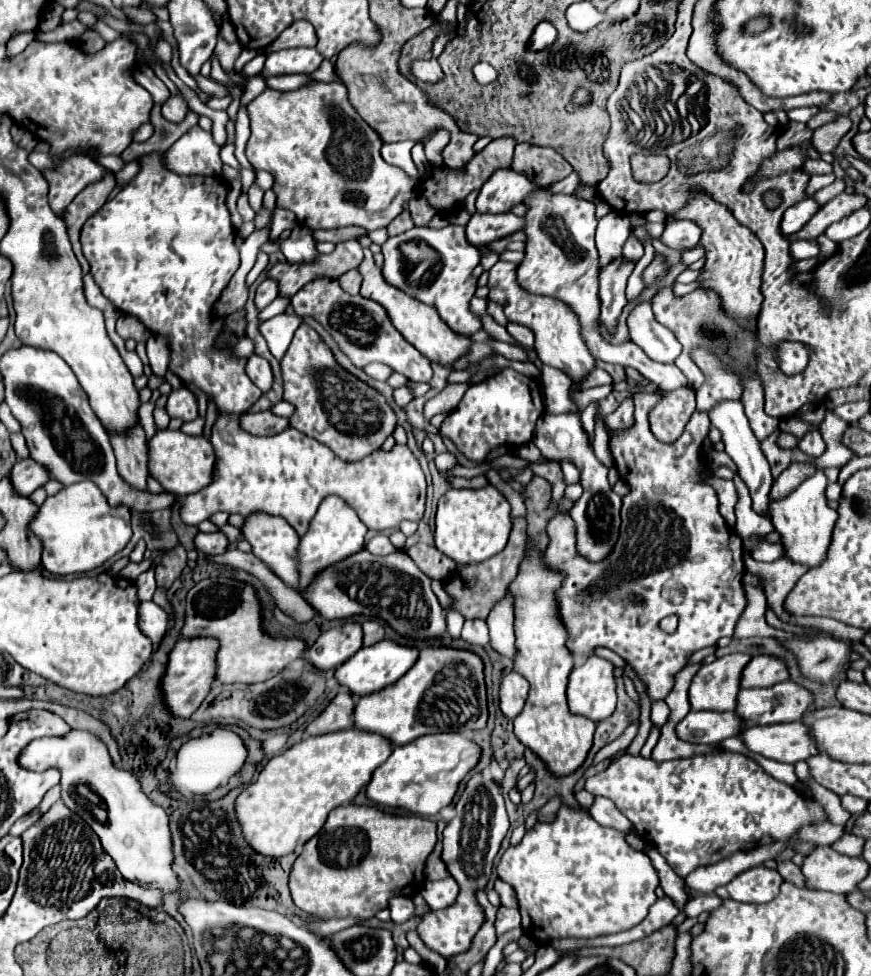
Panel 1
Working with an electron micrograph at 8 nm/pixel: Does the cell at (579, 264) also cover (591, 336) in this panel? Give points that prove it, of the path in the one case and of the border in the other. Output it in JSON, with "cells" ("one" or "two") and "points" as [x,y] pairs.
{"cells":"one","points":[[569,291],[589,330]]}

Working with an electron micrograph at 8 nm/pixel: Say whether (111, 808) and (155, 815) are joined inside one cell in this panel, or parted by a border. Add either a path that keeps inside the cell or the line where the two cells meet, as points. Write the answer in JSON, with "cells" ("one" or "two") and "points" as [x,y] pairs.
{"cells":"one","points":[[133,814]]}

